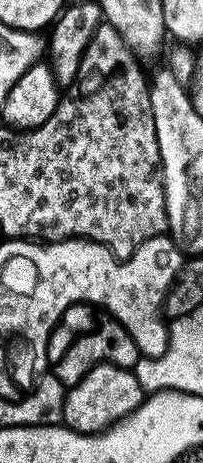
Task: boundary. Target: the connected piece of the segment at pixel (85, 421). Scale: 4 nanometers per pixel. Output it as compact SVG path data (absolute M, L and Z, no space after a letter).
M99 365L64 395L63 424L76 433L99 433L132 413L146 396L135 372L117 365Z

